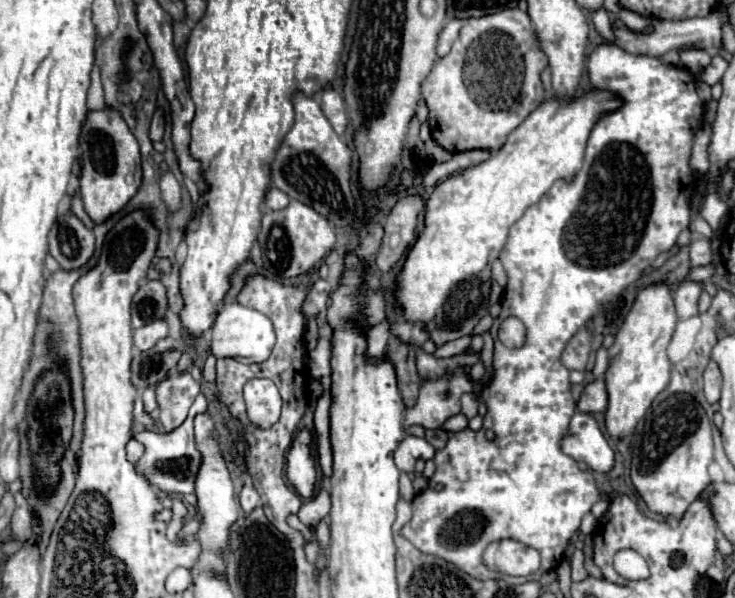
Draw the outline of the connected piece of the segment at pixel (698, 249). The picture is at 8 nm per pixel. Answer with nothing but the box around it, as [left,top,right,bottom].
[690,238,712,268]

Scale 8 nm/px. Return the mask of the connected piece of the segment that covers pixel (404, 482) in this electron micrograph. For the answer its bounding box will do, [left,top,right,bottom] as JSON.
[400,474,414,502]

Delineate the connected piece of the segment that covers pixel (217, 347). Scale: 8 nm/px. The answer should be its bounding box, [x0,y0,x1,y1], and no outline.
[210,302,274,364]

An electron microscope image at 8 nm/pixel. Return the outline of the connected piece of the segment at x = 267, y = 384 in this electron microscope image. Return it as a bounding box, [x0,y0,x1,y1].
[244,378,282,428]

